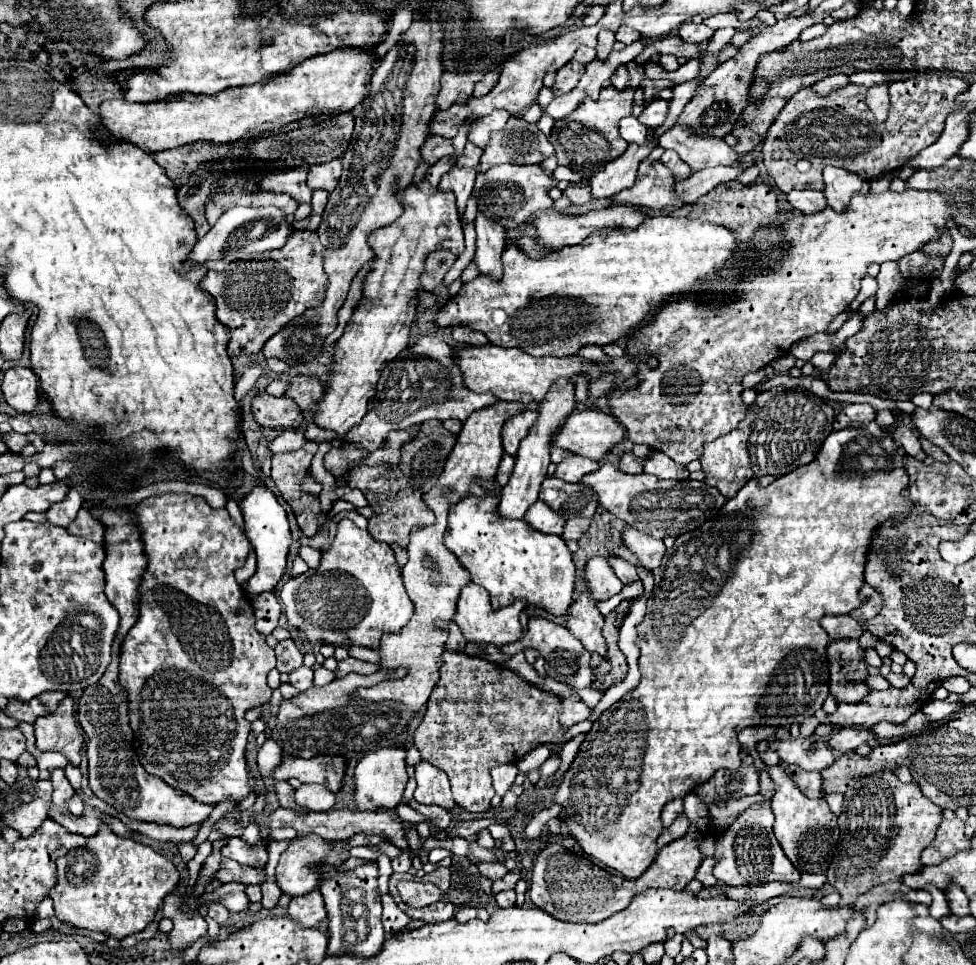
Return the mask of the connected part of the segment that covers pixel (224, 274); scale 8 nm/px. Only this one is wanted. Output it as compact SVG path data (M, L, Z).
M293 231L285 247L275 251L265 251L257 259L251 261L235 261L229 265L229 269L217 273L209 271L207 277L201 281L201 287L215 299L219 305L219 321L229 327L231 341L227 347L229 357L241 357L241 355L255 355L263 349L265 341L281 331L285 327L285 321L301 315L309 307L315 307L321 303L325 293L325 271L323 271L323 251L325 247L319 243L319 237L315 231Z

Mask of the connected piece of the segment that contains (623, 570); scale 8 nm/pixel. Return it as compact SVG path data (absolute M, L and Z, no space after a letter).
M609 557L609 565L613 567L615 575L617 575L625 585L627 585L627 583L633 583L633 581L637 581L637 579L639 579L635 565L631 565L631 563L629 563L629 561L625 561L625 559Z

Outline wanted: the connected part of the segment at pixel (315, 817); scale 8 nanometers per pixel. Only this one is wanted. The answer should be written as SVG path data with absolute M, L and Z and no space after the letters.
M279 807L275 813L271 813L269 817L263 817L263 813L259 817L249 817L247 811L241 813L241 819L239 823L245 827L251 819L255 819L261 827L267 825L267 827L293 827L297 833L317 833L321 835L323 839L329 839L329 841L343 841L343 839L349 839L357 833L365 833L365 835L381 835L385 837L389 843L393 843L395 847L399 847L401 851L407 851L409 849L409 841L407 841L407 829L411 827L409 823L401 823L399 819L393 819L389 813L361 813L361 811L337 811L337 809L331 809L331 811L325 811L325 813L307 813L307 815L297 815L295 811L289 811L289 809L283 809Z

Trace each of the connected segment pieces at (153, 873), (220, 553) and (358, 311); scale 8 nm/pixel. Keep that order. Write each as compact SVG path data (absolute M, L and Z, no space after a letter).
M101 825L99 831L89 837L85 847L71 849L55 863L57 863L57 883L53 889L49 889L49 897L53 901L57 919L67 921L77 929L103 931L105 935L115 939L123 939L127 935L143 931L155 919L165 895L175 891L175 887L179 885L179 873L167 857L155 853L149 845L115 835L107 825Z
M165 493L157 497L149 497L141 501L135 507L137 523L141 529L141 537L145 543L145 553L149 559L147 573L141 581L141 613L127 633L123 645L121 645L121 663L119 663L119 683L125 687L127 697L129 697L129 725L133 729L133 749L145 767L147 773L163 779L167 785L173 789L179 789L187 795L191 795L199 803L209 803L217 805L219 801L243 801L249 795L247 787L247 765L245 765L245 745L247 745L247 735L251 731L251 723L245 719L245 713L251 707L265 705L271 699L271 687L267 685L267 673L275 667L275 651L265 643L265 637L257 633L255 629L255 615L253 615L253 605L245 597L243 589L235 581L235 569L245 565L247 553L251 549L251 543L247 535L233 523L229 517L227 509L213 509L203 497L193 497L193 495L175 495L175 493Z
M423 179L417 185L409 185L405 191L401 191L401 203L403 203L403 215L387 225L385 229L377 229L369 237L369 247L375 253L375 261L369 269L369 273L363 277L361 285L361 299L351 315L351 319L345 325L343 335L335 343L335 353L333 353L333 367L329 371L329 381L327 381L327 391L325 397L317 403L315 413L313 413L313 423L321 429L333 431L337 435L343 435L351 427L359 425L363 415L367 413L367 403L375 395L375 385L381 377L381 369L393 357L397 357L403 349L409 345L409 329L417 311L417 289L423 289L421 285L421 275L425 273L425 259L429 253L437 249L447 249L455 253L457 257L463 253L465 243L463 243L463 229L461 221L457 219L457 207L455 207L455 197L449 191L441 191L437 187L431 187L427 179Z

